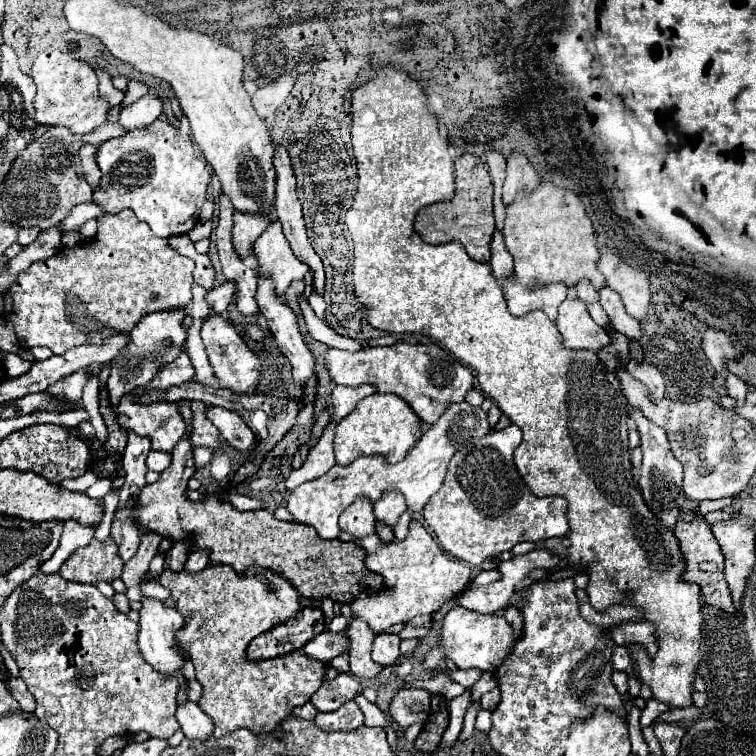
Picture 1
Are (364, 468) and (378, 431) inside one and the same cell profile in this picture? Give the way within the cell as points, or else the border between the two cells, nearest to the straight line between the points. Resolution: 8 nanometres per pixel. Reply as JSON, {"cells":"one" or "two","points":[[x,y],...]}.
{"cells":"two","points":[[337,464],[340,466],[351,465],[359,457],[371,455],[382,456],[388,464],[396,463]]}

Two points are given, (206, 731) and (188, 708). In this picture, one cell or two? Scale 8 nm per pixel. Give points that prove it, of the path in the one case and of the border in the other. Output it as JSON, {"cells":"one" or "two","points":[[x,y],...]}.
{"cells":"one","points":[[198,718]]}

